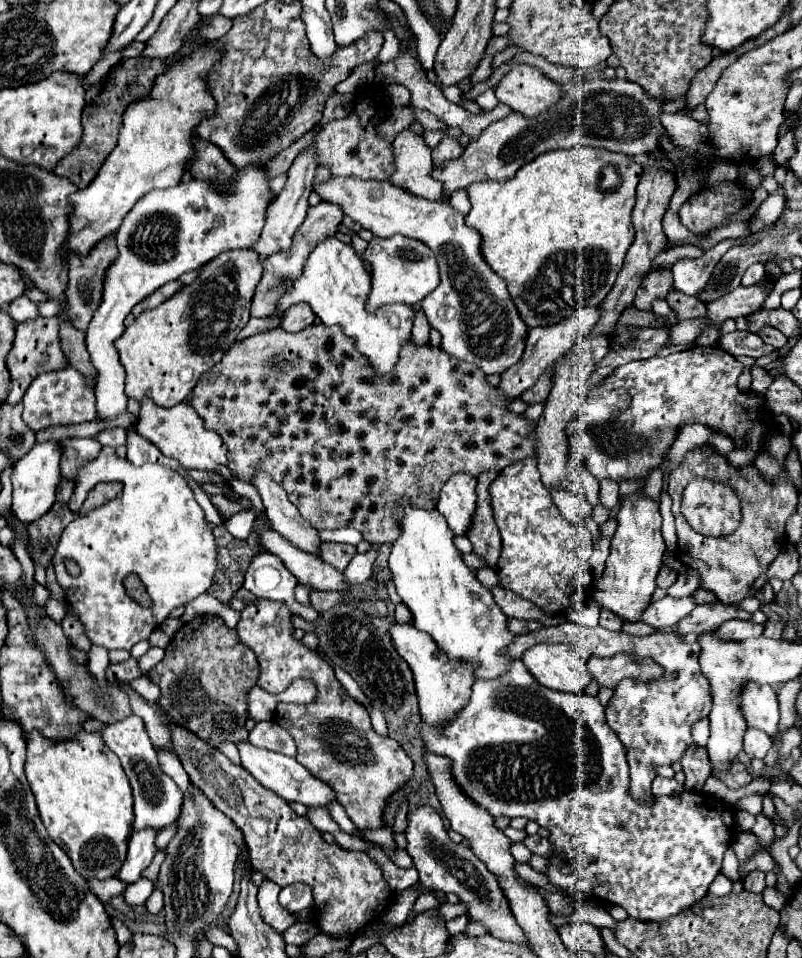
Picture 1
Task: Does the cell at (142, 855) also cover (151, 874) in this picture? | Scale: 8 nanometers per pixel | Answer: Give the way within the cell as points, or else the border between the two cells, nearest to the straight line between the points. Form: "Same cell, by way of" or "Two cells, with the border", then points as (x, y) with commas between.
Two cells, with the border (141, 876), (142, 872), (145, 871), (145, 869), (148, 866), (150, 866), (152, 860), (154, 859), (154, 856), (159, 852)

